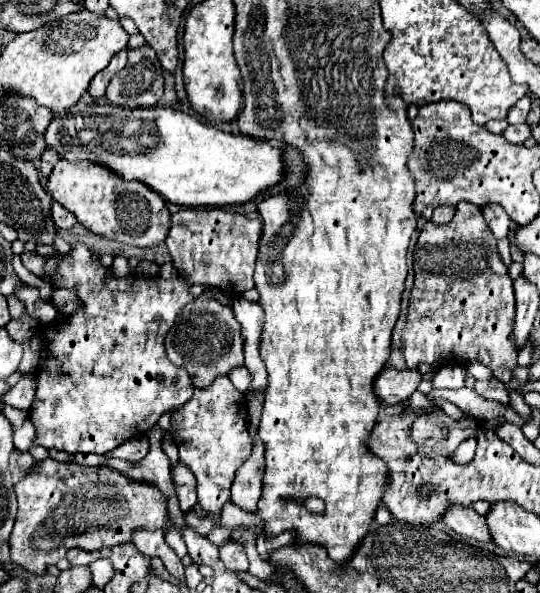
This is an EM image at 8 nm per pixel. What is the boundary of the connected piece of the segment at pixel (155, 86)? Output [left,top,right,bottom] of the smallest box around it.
[105,46,163,108]

